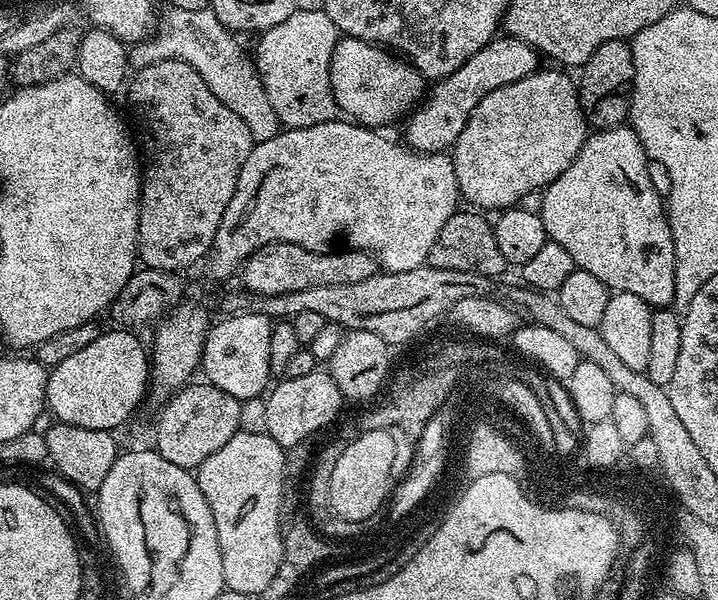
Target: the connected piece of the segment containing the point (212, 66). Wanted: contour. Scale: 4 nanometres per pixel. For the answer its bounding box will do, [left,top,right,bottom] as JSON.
[131,7,282,141]

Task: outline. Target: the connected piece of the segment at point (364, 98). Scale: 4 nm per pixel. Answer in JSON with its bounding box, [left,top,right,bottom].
[328,36,426,130]

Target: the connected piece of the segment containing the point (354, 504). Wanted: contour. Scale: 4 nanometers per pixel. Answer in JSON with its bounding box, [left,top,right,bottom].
[330,428,396,520]

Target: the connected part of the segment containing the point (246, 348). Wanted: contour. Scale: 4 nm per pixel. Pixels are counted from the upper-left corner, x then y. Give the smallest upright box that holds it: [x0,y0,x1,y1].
[202,312,273,400]

